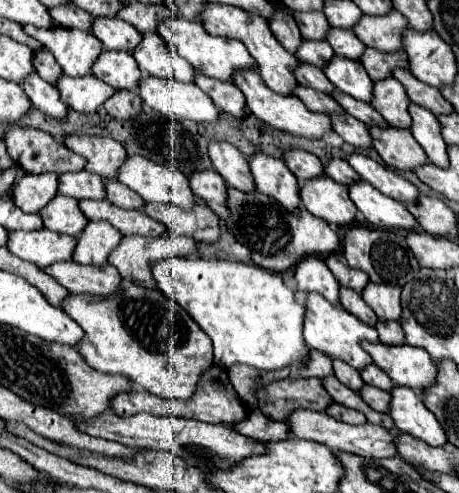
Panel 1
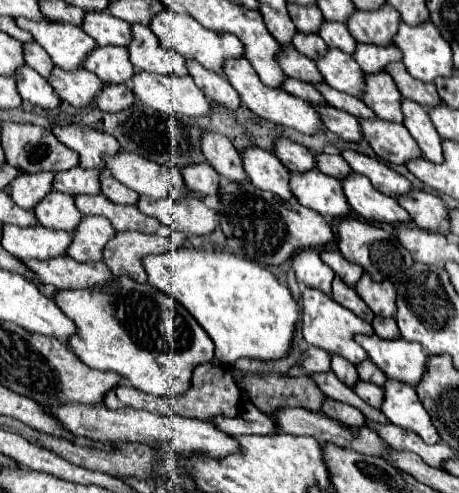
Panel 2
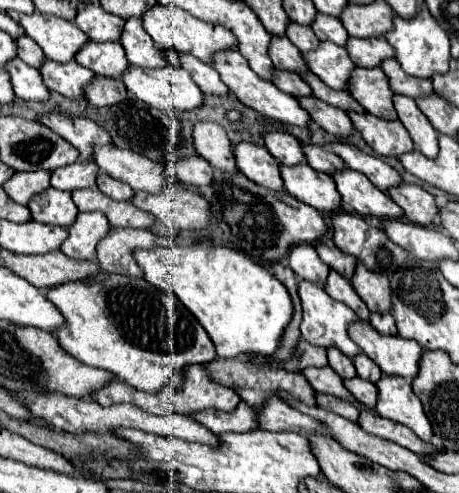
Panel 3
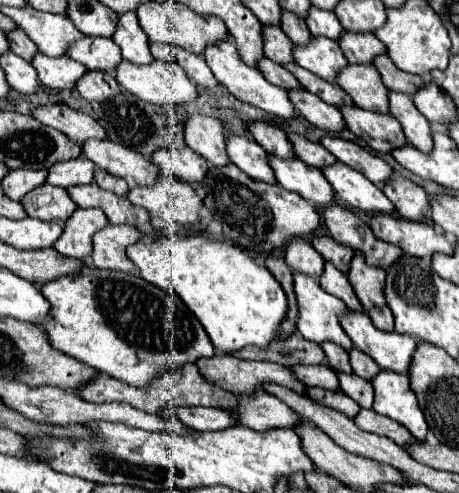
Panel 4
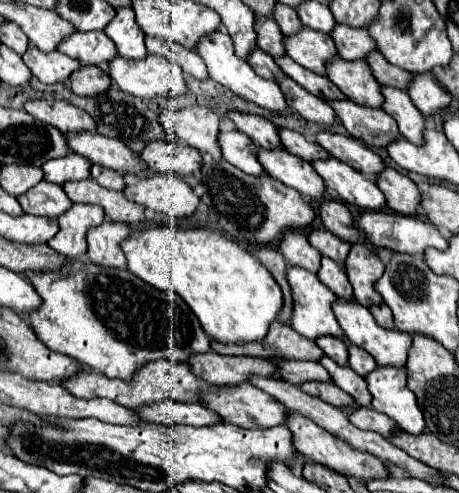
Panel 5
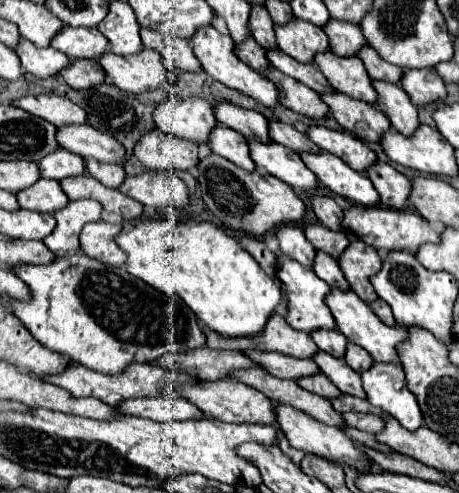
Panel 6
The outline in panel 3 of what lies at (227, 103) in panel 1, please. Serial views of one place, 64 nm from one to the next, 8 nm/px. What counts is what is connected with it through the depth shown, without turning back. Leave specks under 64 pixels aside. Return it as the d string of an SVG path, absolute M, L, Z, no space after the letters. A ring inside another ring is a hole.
M180 56L180 62L182 62L182 68L192 76L192 80L198 84L198 88L204 92L204 94L214 94L214 96L226 96L230 94L230 88L220 80L218 72L196 60L194 56Z

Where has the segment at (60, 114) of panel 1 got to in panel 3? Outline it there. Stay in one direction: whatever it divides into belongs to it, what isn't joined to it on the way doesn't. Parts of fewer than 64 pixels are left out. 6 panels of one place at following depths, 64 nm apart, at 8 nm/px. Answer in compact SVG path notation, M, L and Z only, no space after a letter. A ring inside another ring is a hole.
M16 58L12 64L8 64L8 72L12 76L12 86L18 98L36 100L36 102L50 100L50 90L44 86L42 76L36 68L28 68L28 64Z

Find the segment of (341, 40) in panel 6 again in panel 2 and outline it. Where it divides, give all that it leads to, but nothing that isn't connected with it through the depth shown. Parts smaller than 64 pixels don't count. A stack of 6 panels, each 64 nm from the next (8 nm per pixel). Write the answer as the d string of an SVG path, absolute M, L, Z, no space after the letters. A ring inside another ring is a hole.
M360 44L356 48L356 62L360 68L364 68L366 74L378 74L384 72L384 68L392 62L402 60L402 52L395 45L392 46L374 46L374 44Z

